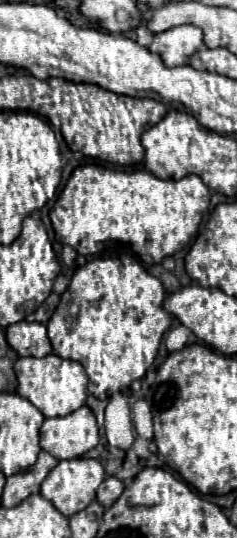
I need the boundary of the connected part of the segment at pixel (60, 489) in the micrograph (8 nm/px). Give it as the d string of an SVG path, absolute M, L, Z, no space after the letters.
M97 459L61 461L41 483L41 495L51 501L59 513L71 517L95 501L97 487L103 479L105 471Z

